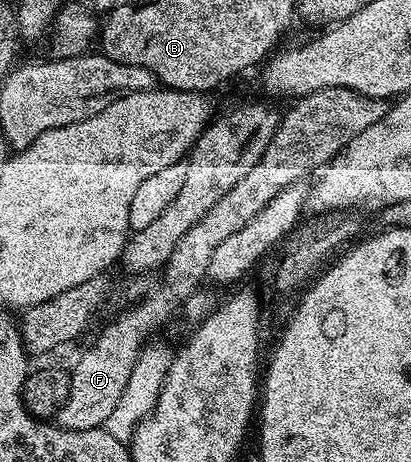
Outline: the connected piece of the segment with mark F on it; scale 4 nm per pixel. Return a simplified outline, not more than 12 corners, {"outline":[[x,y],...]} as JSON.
{"outline":[[302,95],[255,169],[175,245],[161,283],[70,370],[55,417],[104,426],[146,335],[198,294],[211,253],[389,111]]}

